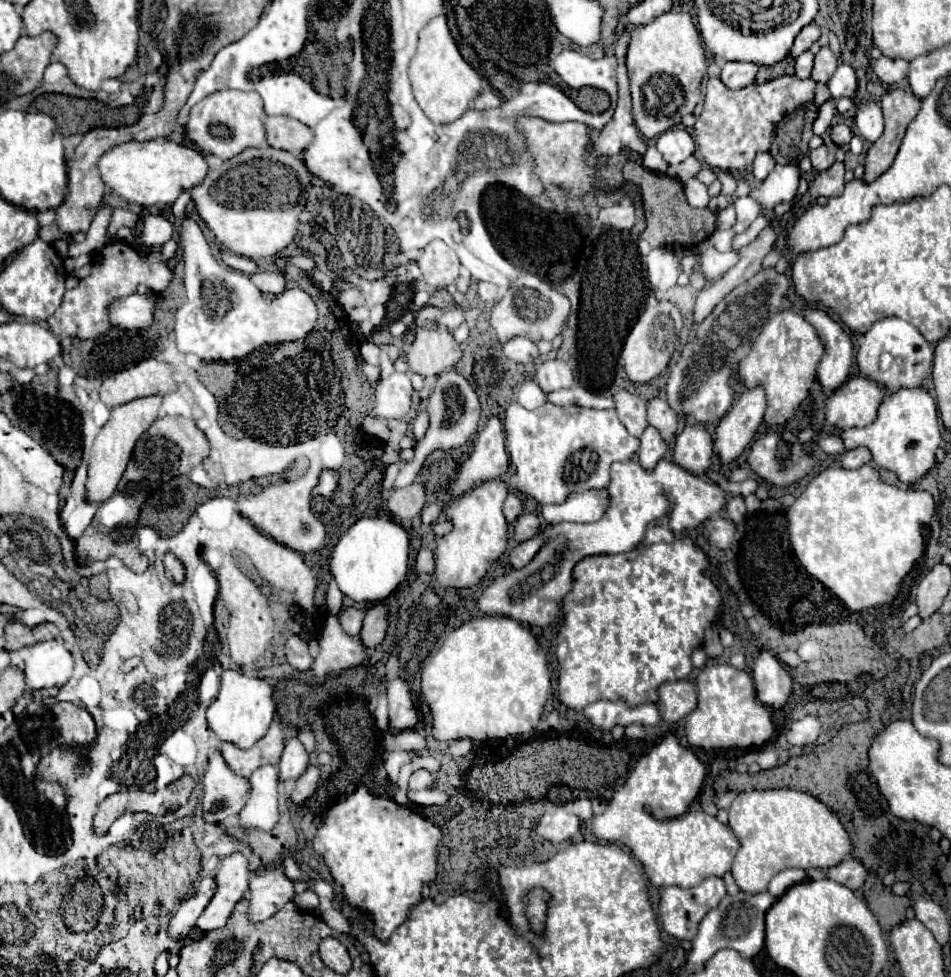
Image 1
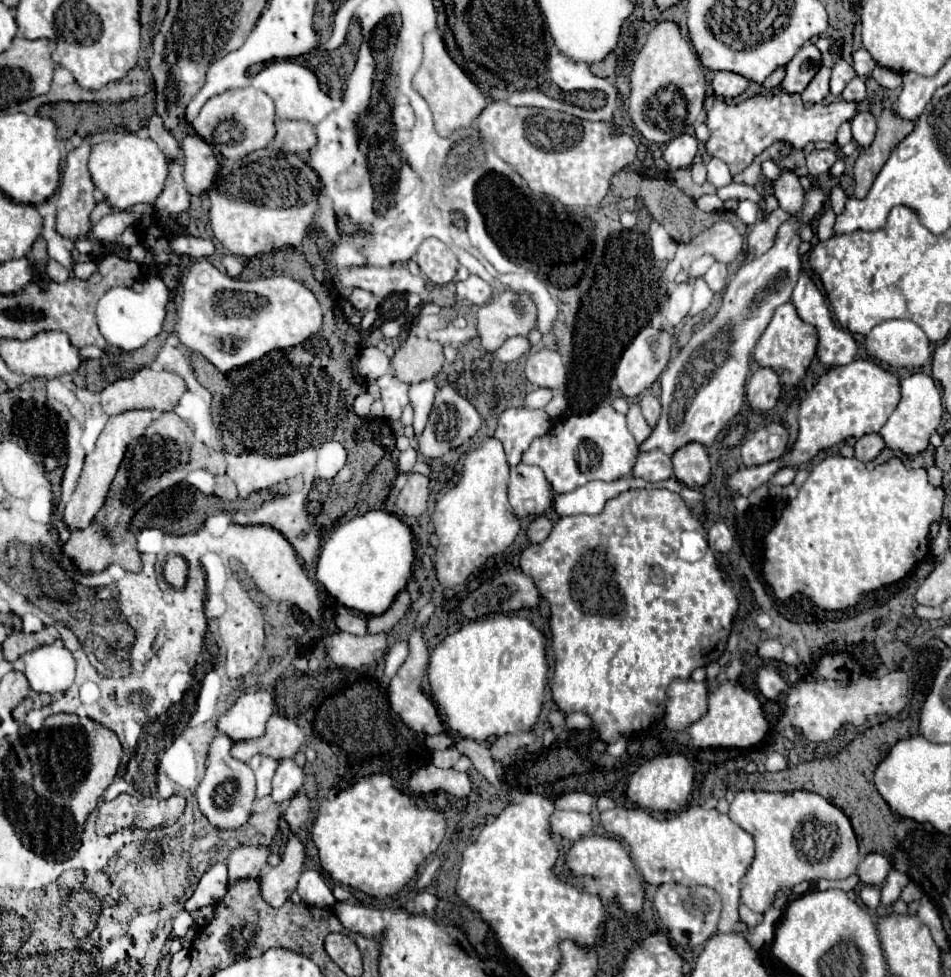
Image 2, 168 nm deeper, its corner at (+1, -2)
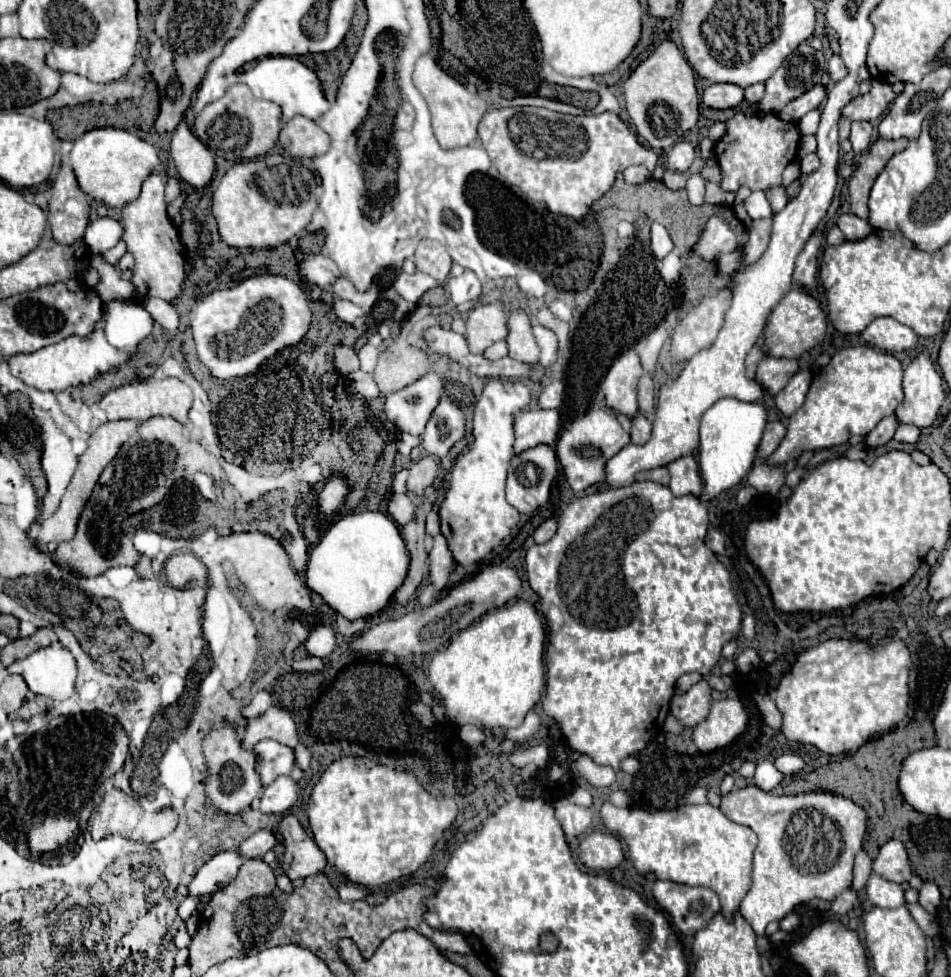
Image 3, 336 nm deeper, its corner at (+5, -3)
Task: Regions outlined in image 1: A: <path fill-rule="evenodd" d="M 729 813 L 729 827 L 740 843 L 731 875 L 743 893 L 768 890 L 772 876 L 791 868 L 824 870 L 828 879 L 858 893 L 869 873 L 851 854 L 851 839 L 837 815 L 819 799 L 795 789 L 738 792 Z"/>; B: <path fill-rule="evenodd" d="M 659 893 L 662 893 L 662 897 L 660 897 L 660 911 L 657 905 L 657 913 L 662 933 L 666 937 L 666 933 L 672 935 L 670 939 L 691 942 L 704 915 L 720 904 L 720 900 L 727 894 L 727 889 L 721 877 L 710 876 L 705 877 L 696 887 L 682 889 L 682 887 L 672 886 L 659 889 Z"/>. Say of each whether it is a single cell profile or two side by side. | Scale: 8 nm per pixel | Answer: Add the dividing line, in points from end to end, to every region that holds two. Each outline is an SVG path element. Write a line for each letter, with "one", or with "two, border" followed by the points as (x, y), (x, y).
A: two, border (850, 854), (835, 865), (828, 866), (824, 870)
B: one

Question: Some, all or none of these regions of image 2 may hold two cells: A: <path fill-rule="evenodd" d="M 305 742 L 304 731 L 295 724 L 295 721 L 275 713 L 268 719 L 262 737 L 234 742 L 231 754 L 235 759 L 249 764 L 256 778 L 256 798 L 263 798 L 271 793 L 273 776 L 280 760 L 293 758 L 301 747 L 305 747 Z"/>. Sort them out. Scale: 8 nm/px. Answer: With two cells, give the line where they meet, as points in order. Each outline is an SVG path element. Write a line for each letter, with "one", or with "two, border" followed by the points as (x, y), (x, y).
A: two, border (279, 760), (273, 756), (256, 753), (248, 761), (249, 763)

